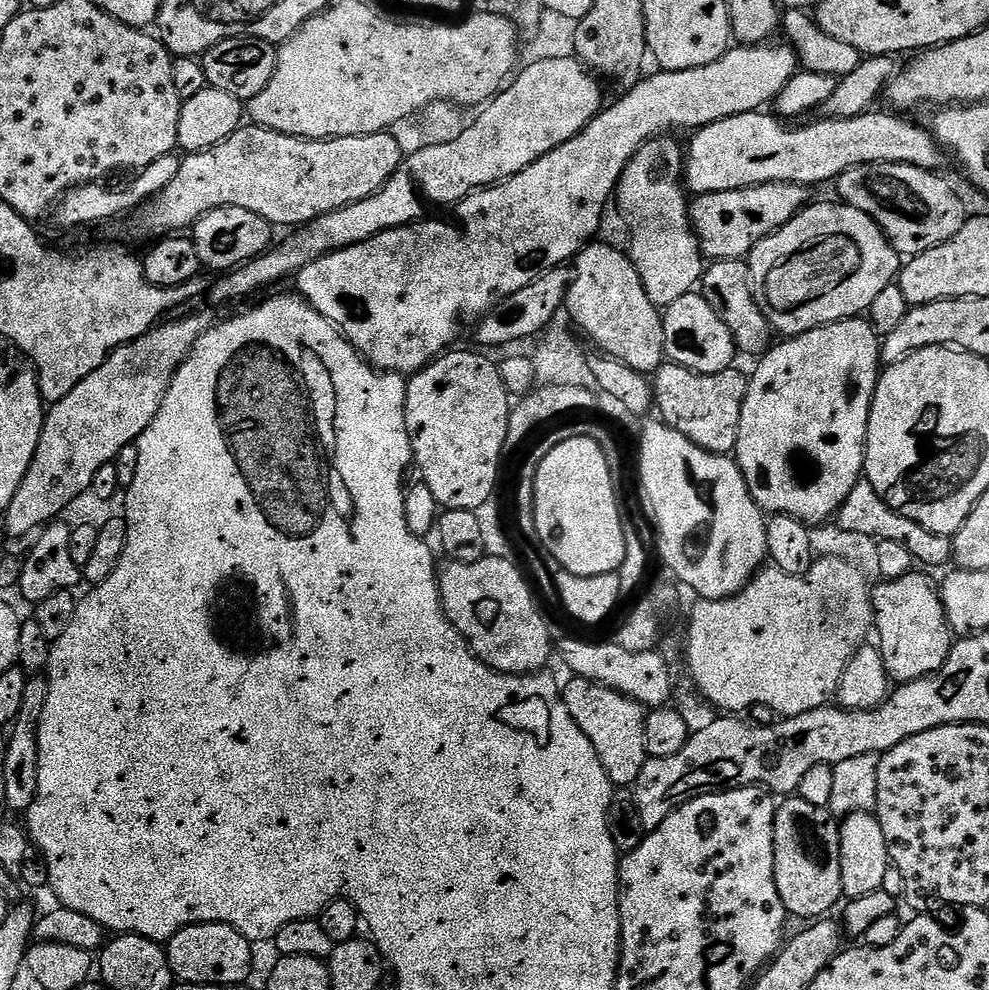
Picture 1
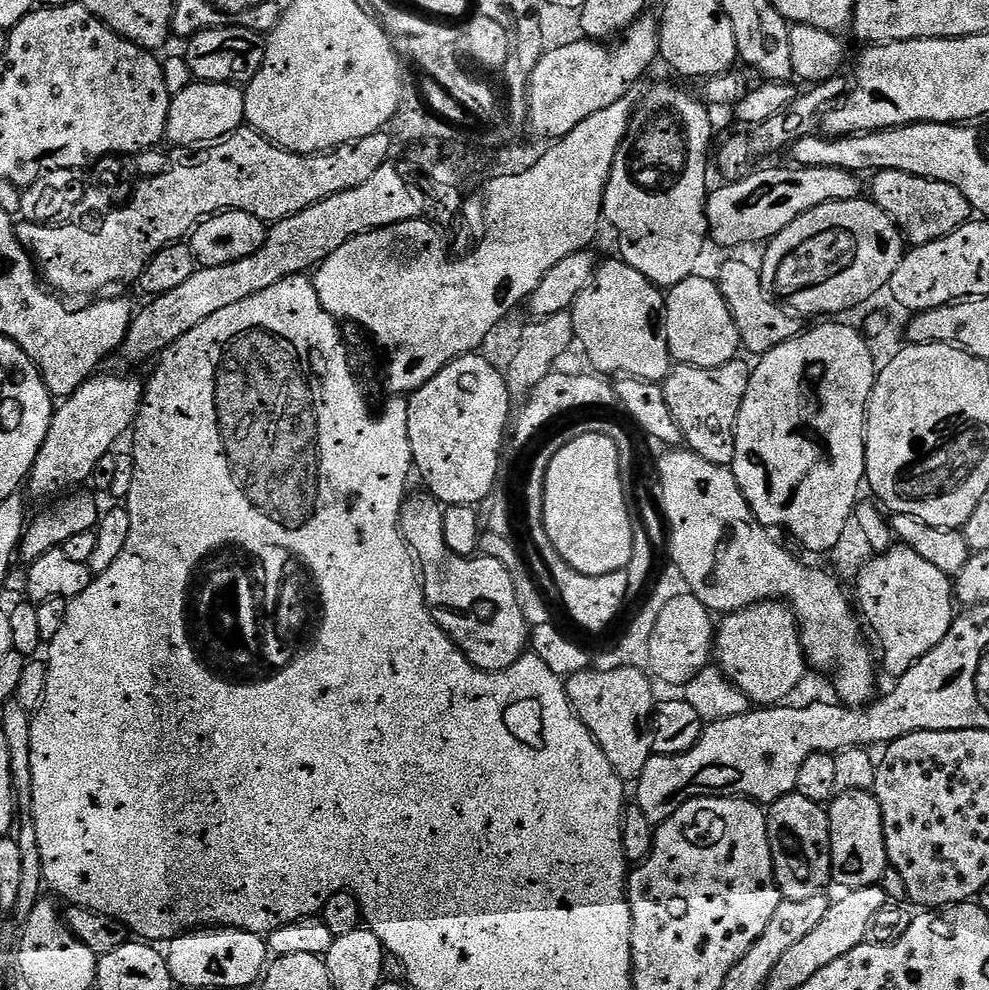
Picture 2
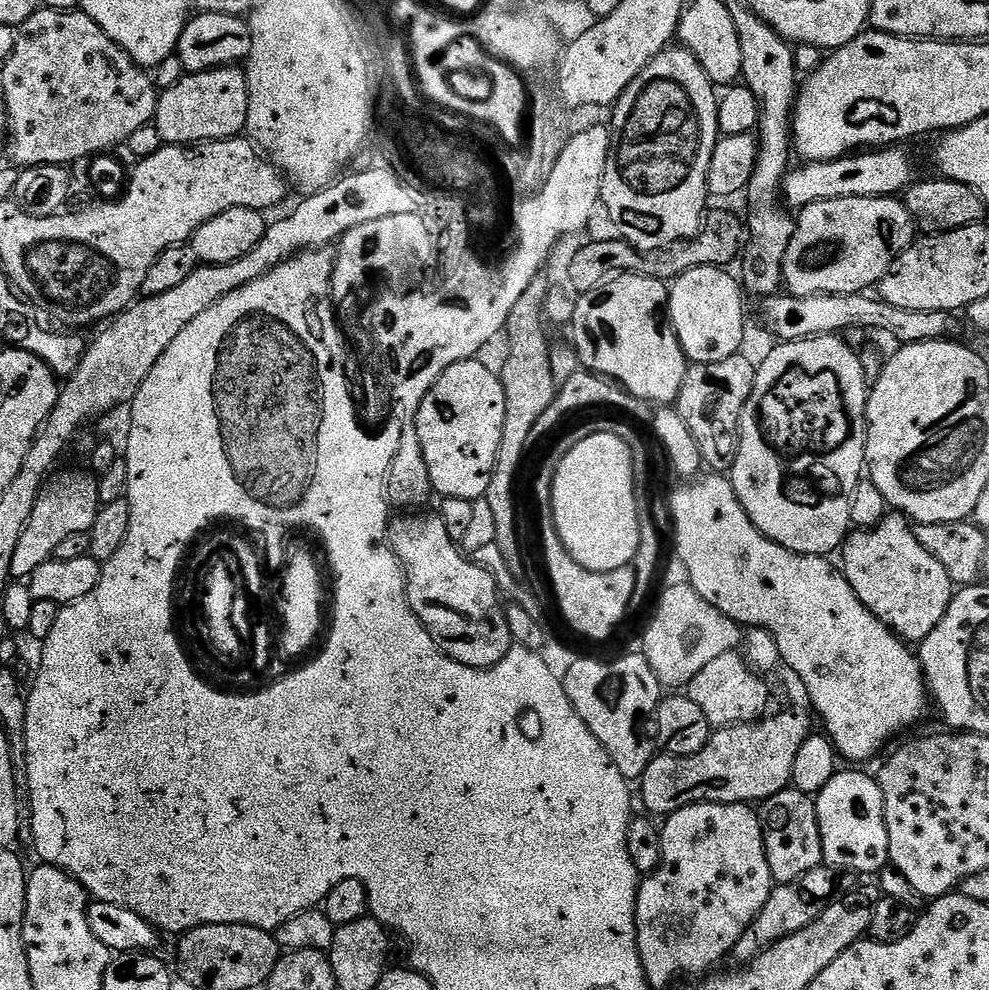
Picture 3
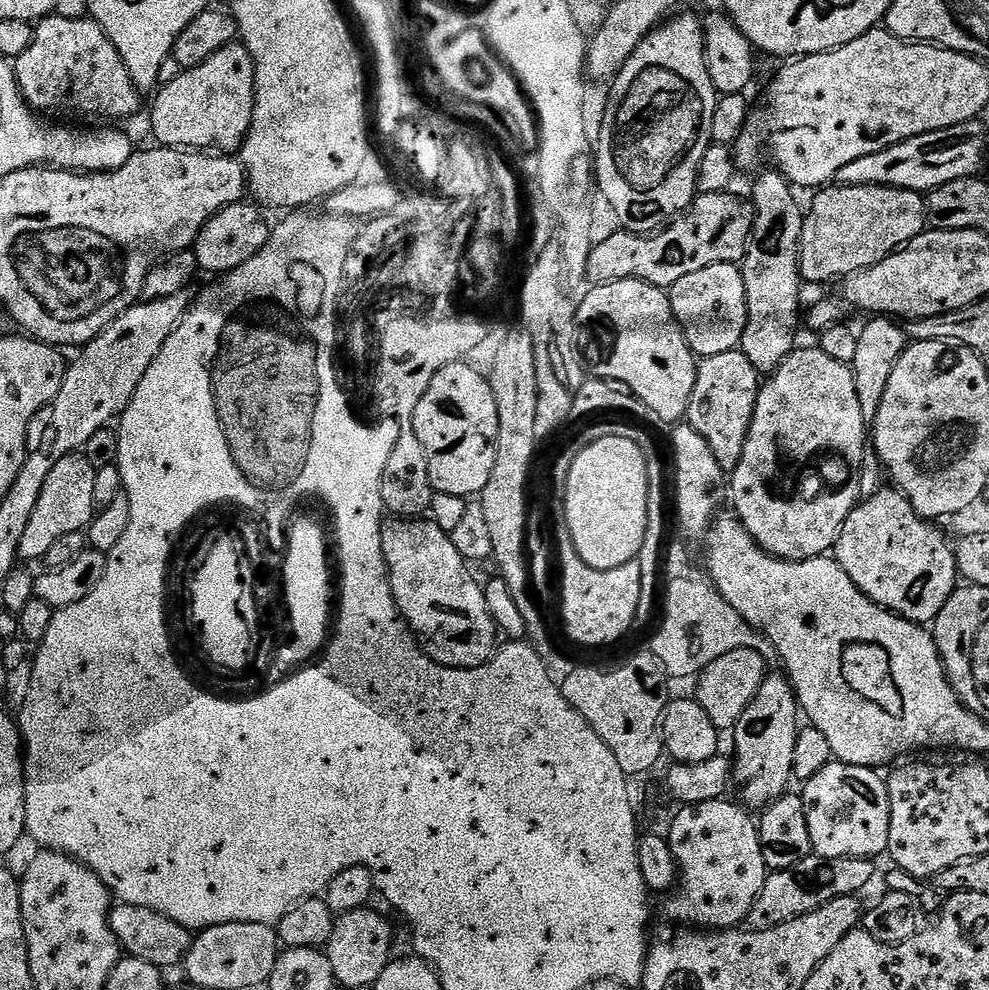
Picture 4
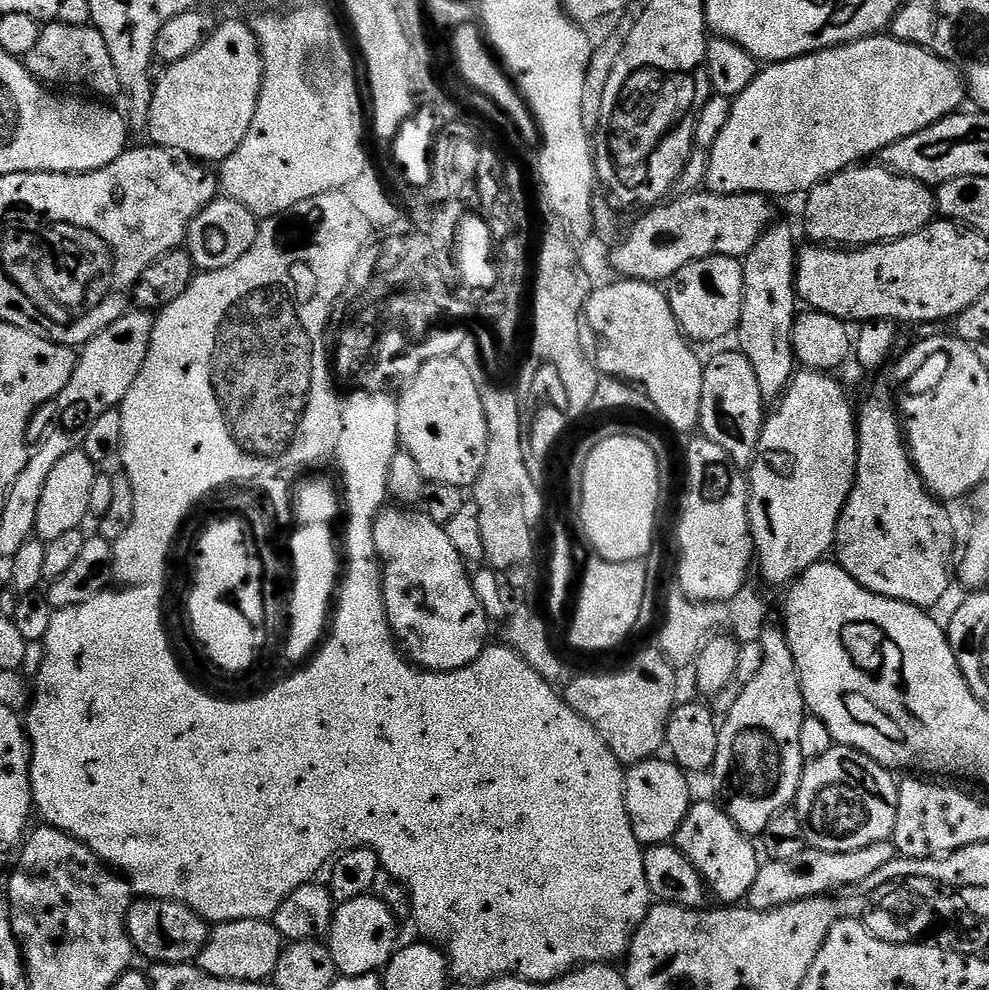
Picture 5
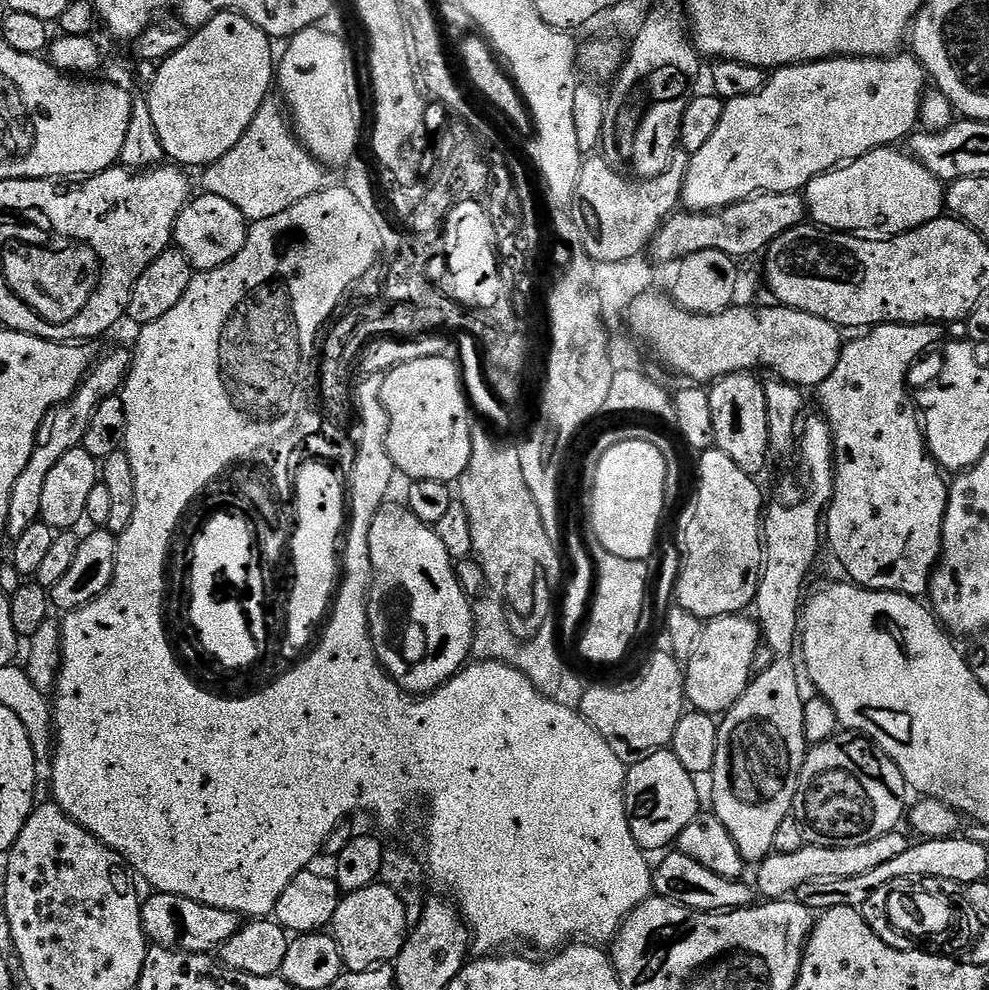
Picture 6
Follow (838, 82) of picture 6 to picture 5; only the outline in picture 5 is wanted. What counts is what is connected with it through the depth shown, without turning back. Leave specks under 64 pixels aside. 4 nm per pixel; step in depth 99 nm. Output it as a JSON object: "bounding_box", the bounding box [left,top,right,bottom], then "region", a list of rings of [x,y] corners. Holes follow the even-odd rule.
{"bounding_box":[707,34,966,198],"region":[[[891,34],[867,36],[864,40],[855,40],[853,44],[824,48],[820,52],[811,52],[809,56],[799,56],[793,60],[784,60],[780,64],[767,65],[763,70],[757,71],[754,82],[750,82],[750,86],[746,86],[746,90],[733,99],[730,122],[726,122],[722,134],[718,134],[718,142],[714,142],[714,146],[708,152],[707,191],[715,192],[718,196],[738,196],[741,192],[751,192],[769,198],[792,196],[795,192],[807,194],[823,180],[828,180],[831,176],[837,176],[839,172],[867,161],[864,160],[867,156],[875,157],[886,146],[910,138],[948,116],[955,116],[965,107],[964,100],[966,104],[964,77],[953,65],[943,60],[941,56],[935,56],[933,52],[927,52],[925,48],[920,48],[916,44],[907,44],[906,41],[898,40]]]}

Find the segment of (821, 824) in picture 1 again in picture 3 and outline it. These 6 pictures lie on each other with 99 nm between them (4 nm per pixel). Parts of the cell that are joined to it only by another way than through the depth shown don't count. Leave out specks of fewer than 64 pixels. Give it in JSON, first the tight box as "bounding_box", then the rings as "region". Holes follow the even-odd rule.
{"bounding_box":[758,786,824,884],"region":[[[791,786],[774,794],[759,805],[758,815],[762,826],[762,838],[766,846],[766,862],[770,862],[770,874],[776,884],[789,884],[802,874],[824,864],[822,834],[818,830],[818,814],[813,797]]]}

